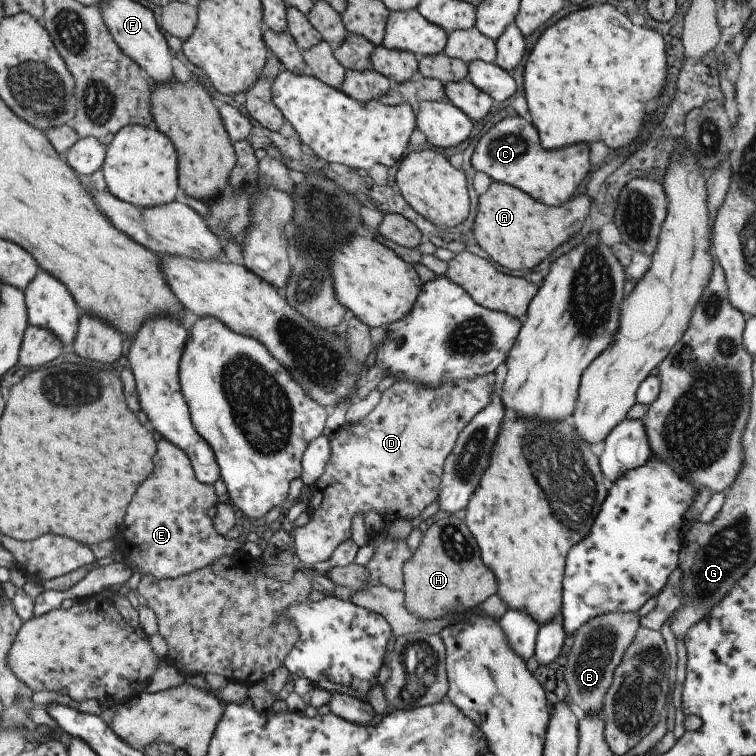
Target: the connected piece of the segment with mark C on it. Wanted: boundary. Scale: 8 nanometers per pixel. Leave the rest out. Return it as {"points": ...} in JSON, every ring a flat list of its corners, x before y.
{"points":[[520,115,505,117,484,133,474,147,471,163,477,171,485,172,492,180,522,189,532,195,532,198,551,207,560,206,572,199,580,181,591,176,595,169,590,163,588,143,574,143,554,150,545,149,539,141,535,126]]}

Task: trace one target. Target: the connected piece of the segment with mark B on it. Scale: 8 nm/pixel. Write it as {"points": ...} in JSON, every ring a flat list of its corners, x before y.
{"points":[[613,612,598,615,574,633,572,648,565,657,565,681,569,688,568,700,578,704,585,716,603,712,603,702,612,684,614,671,640,628,639,620,638,613]]}

